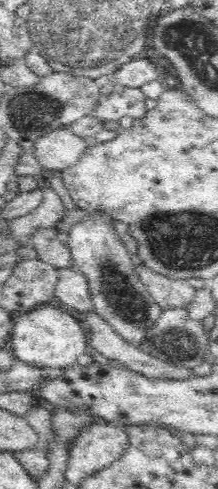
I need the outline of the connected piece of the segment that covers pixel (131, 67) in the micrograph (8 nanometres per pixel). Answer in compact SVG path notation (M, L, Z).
M135 58L127 64L121 65L115 73L114 82L133 88L142 88L148 82L162 79L165 75L163 69L155 65L151 58Z

